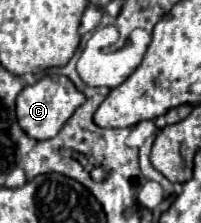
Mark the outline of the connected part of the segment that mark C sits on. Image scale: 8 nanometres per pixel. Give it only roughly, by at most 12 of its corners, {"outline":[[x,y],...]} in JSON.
{"outline":[[60,74],[16,98],[16,118],[32,140],[54,138],[84,94]]}

